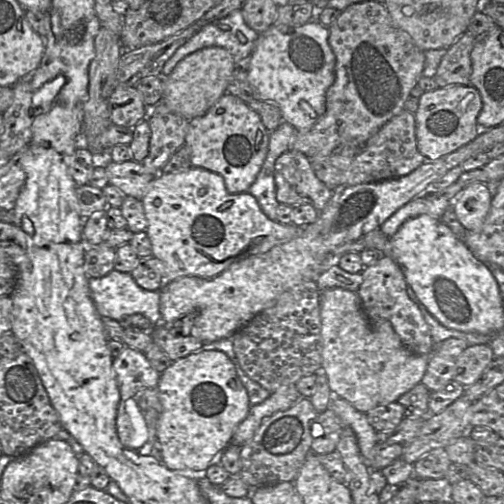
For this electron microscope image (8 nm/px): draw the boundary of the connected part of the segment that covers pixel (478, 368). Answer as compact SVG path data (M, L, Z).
M489 344L469 345L455 359L454 381L459 382L464 387L472 385L481 377L494 358L495 355Z

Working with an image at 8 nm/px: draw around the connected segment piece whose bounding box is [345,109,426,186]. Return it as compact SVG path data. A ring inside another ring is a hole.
M404 109L386 122L355 156L347 171L345 186L399 178L416 170L424 161L417 148L415 114Z

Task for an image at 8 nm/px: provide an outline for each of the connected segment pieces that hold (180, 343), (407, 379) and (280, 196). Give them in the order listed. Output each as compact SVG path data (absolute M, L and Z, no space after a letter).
M162 323L155 325L154 328L151 329L151 334L154 343L156 343L172 361L196 352L202 349L204 345L193 336L173 334L170 330L166 329Z
M334 287L320 293L322 337L321 371L329 388L367 413L379 406L395 402L420 383L431 354L411 352L401 341L388 320L371 323L357 292Z
M293 149L277 158L274 180L277 201L291 207L310 204L320 213L334 194L317 178L310 159Z

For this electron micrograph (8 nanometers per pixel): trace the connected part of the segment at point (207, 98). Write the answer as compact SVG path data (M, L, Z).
M207 47L193 52L177 63L172 72L163 77L162 101L167 108L188 121L203 116L226 93L227 85L237 68L231 54L220 47Z

